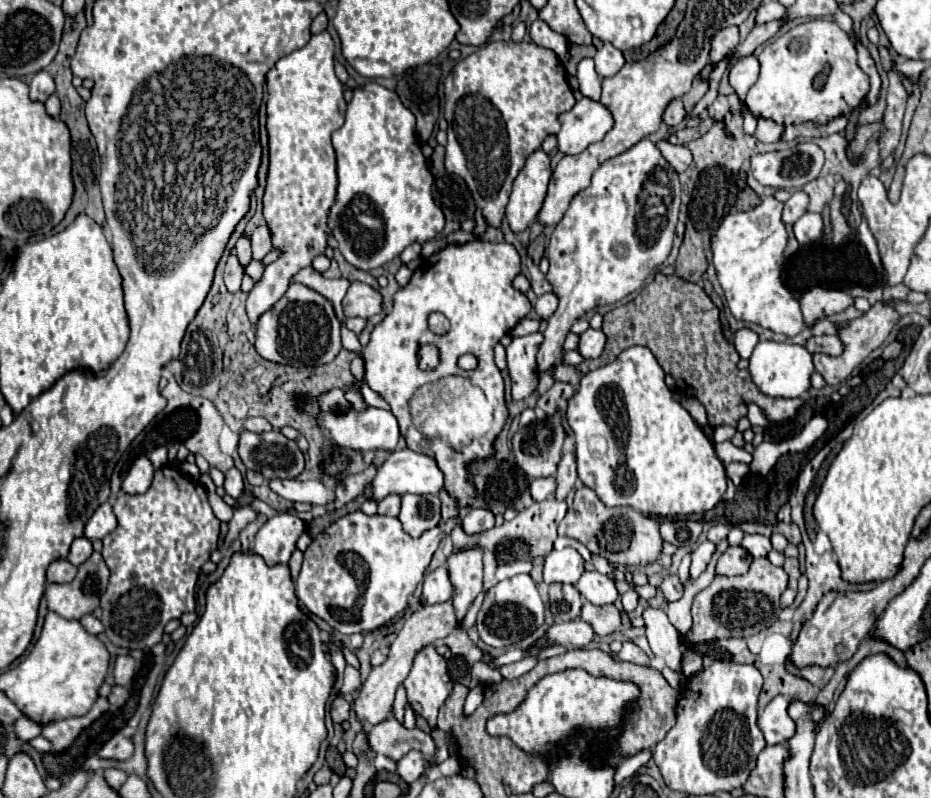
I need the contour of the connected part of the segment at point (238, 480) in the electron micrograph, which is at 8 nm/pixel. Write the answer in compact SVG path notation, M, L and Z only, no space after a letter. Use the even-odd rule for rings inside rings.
M231 468L227 474L225 474L225 492L233 498L239 498L241 492L243 492L243 476L239 474L237 468Z

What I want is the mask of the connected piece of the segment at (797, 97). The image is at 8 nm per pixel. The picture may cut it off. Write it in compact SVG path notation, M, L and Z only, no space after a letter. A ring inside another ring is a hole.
M805 18L805 24L789 23L789 30L769 42L759 58L761 74L747 94L747 106L753 116L771 118L779 124L827 124L837 116L853 112L865 100L869 92L867 74L857 66L857 52L849 36L833 22L825 18ZM823 72L827 76L821 90L817 90L815 78Z

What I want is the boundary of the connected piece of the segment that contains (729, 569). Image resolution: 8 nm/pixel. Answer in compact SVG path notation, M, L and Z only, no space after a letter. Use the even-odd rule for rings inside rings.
M729 546L717 560L717 568L715 572L721 576L737 576L737 574L745 574L751 566L753 558L749 556L749 552L743 546Z

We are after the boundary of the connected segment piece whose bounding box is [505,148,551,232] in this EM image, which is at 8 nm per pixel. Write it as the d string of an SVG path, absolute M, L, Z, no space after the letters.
M539 148L535 150L513 182L513 190L507 204L507 222L513 232L523 232L531 222L535 222L551 178L549 156Z

